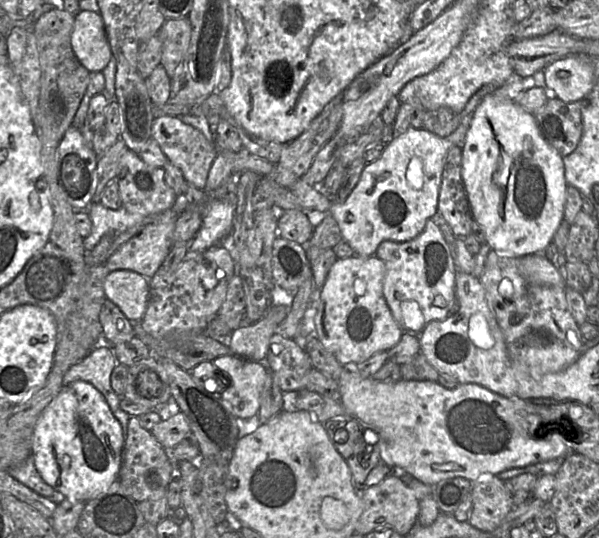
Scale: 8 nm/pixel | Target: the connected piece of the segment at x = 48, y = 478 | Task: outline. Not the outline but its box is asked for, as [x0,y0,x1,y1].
[31,380,123,503]

